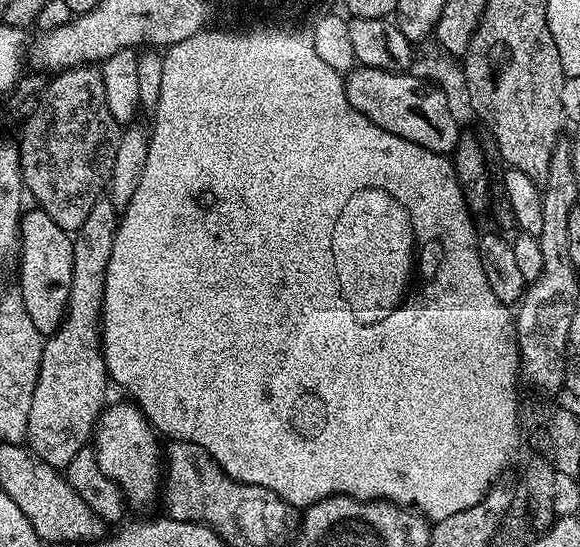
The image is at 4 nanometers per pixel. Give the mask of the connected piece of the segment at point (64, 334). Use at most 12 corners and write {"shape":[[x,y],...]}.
{"shape":[[119,208],[72,236],[71,297],[44,340],[27,446],[65,468],[111,380],[101,303]]}

